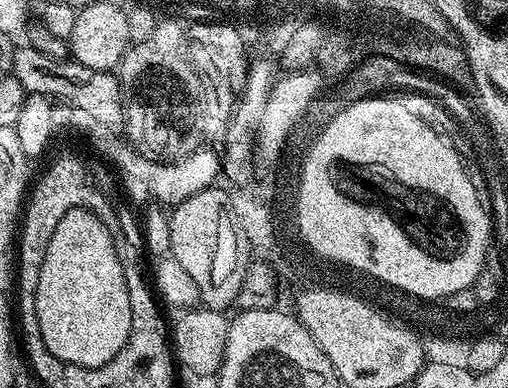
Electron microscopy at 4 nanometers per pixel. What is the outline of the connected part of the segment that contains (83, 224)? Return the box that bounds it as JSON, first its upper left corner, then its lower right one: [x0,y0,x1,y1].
[36,206,130,370]

